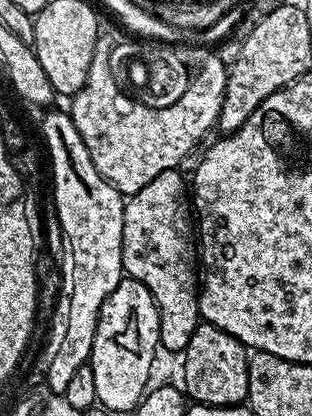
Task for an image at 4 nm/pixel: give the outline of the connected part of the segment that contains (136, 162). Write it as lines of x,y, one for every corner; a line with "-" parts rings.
108,31
101,32
100,38
94,47
94,59
90,63
90,75
86,75
86,83
79,93
71,98
70,112
74,127
78,127
78,135
82,135
82,143
86,143
86,151
90,151
90,159
94,159
94,167
117,189
122,195
131,195
142,191
150,179
162,175
162,171
170,171
177,168
184,156
191,149
197,148
200,140
207,135
219,122
222,99
228,82
228,69
220,62
219,56
212,58
201,67
188,82
188,86
182,90
179,97
170,107
150,107
128,96
125,90
120,88
114,72
114,48
112,49
112,37

